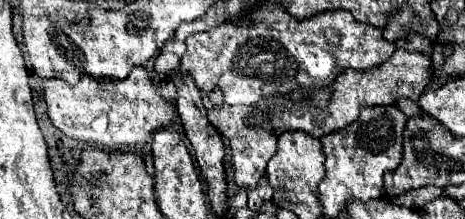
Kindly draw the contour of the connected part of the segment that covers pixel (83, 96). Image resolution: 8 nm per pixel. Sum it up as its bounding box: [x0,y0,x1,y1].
[44,67,176,149]

